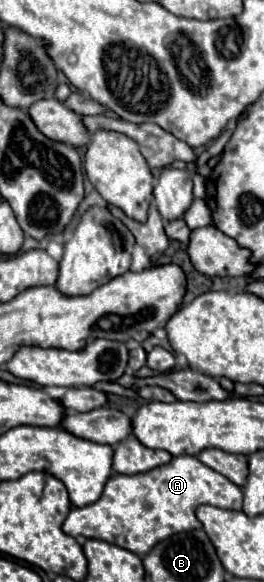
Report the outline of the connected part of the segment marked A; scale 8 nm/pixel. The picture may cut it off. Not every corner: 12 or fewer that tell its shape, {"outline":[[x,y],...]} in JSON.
{"outline":[[196,456],[110,476],[62,530],[144,556],[242,490]]}

